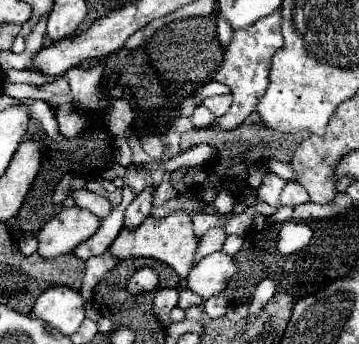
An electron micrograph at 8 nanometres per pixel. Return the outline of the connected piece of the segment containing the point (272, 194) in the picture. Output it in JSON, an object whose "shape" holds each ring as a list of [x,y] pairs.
{"shape":[[[266,173],[266,175],[262,177],[260,187],[258,187],[256,191],[258,191],[258,197],[260,197],[262,201],[266,201],[266,203],[270,203],[270,205],[278,205],[278,201],[280,201],[280,191],[284,189],[284,185],[286,185],[286,181],[284,181],[282,177],[278,177],[278,175],[274,175],[274,173]]]}

